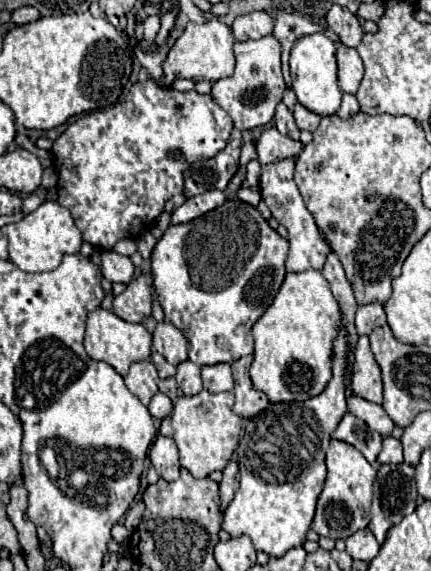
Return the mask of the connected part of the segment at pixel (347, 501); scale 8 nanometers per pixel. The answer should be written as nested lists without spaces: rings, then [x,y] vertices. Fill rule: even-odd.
[[[331,440],[327,450],[327,480],[323,486],[323,492],[317,500],[317,512],[311,524],[311,530],[315,530],[319,536],[327,538],[343,538],[347,540],[357,530],[363,530],[369,524],[369,504],[371,504],[371,490],[375,480],[375,466],[371,466],[357,448],[351,444],[341,444],[341,440]]]

